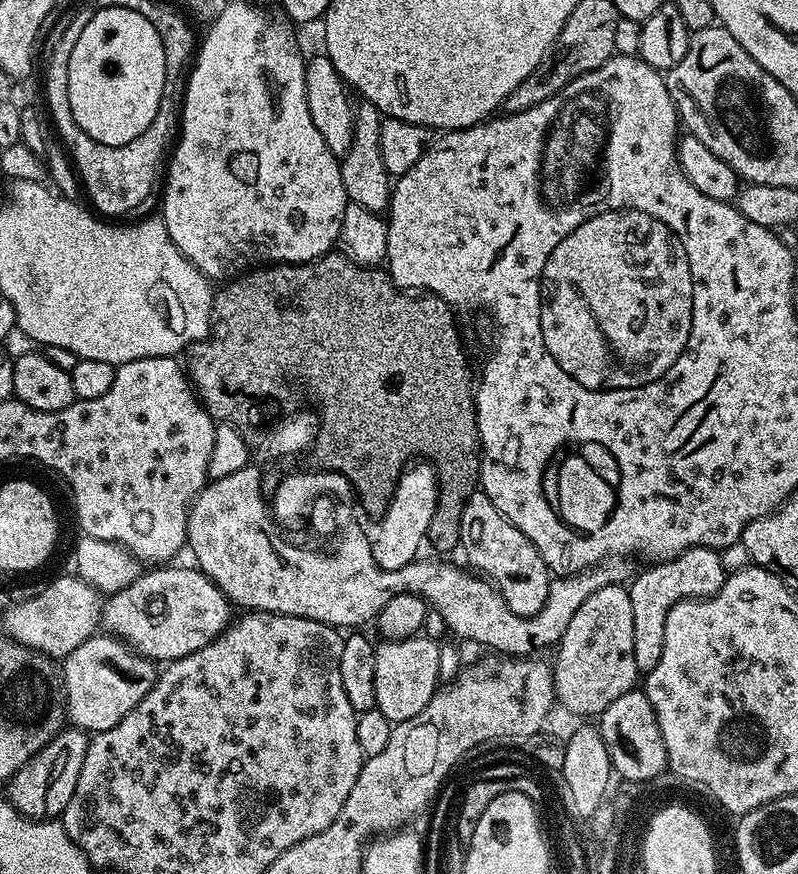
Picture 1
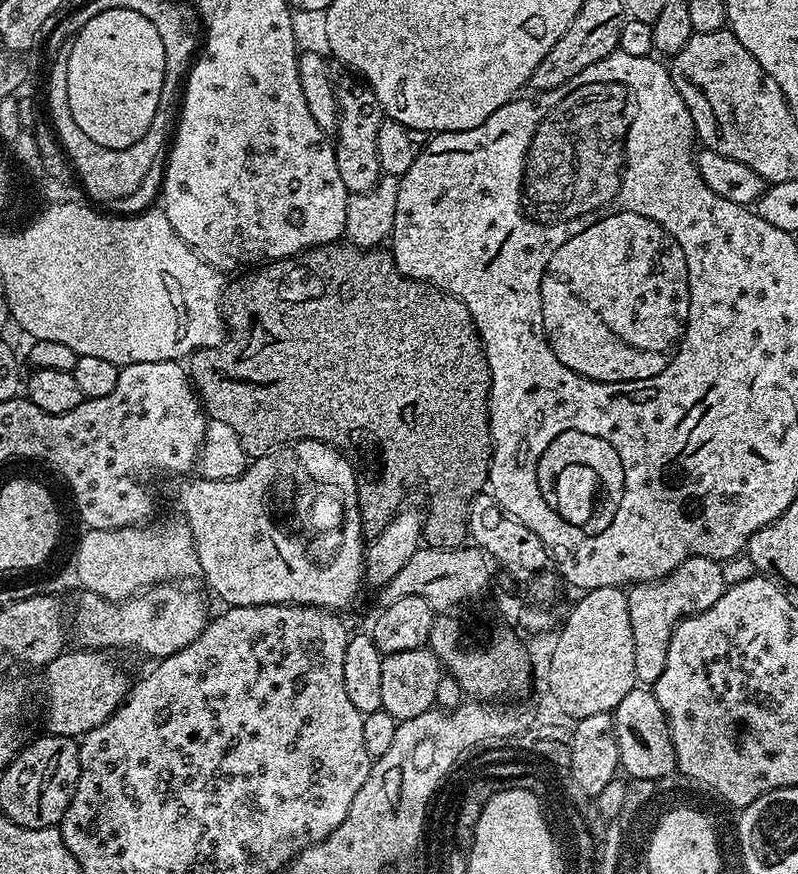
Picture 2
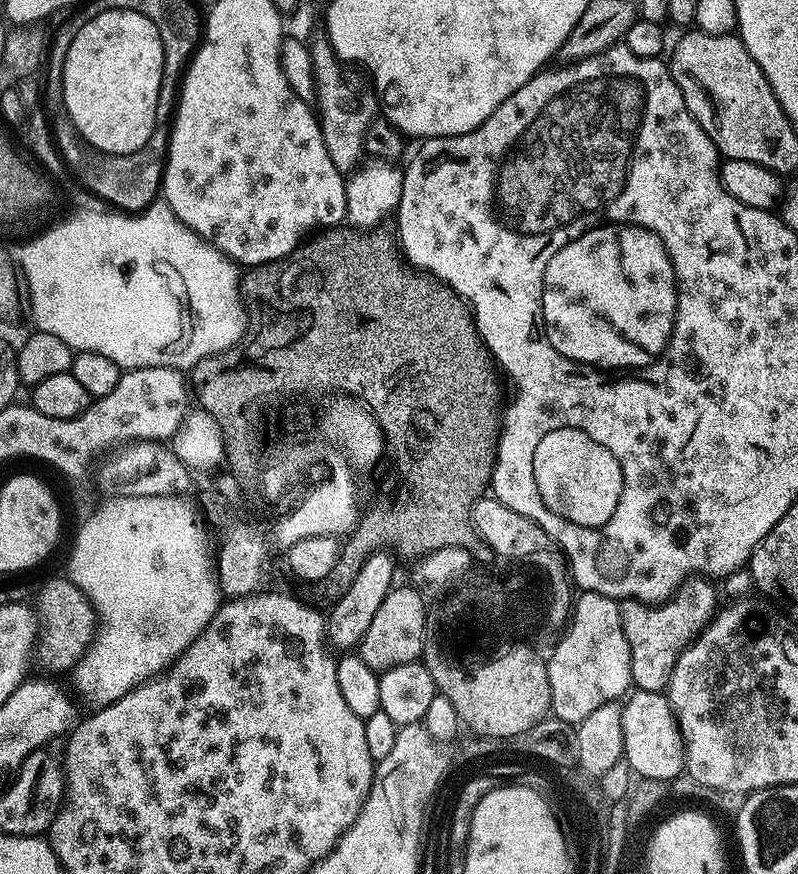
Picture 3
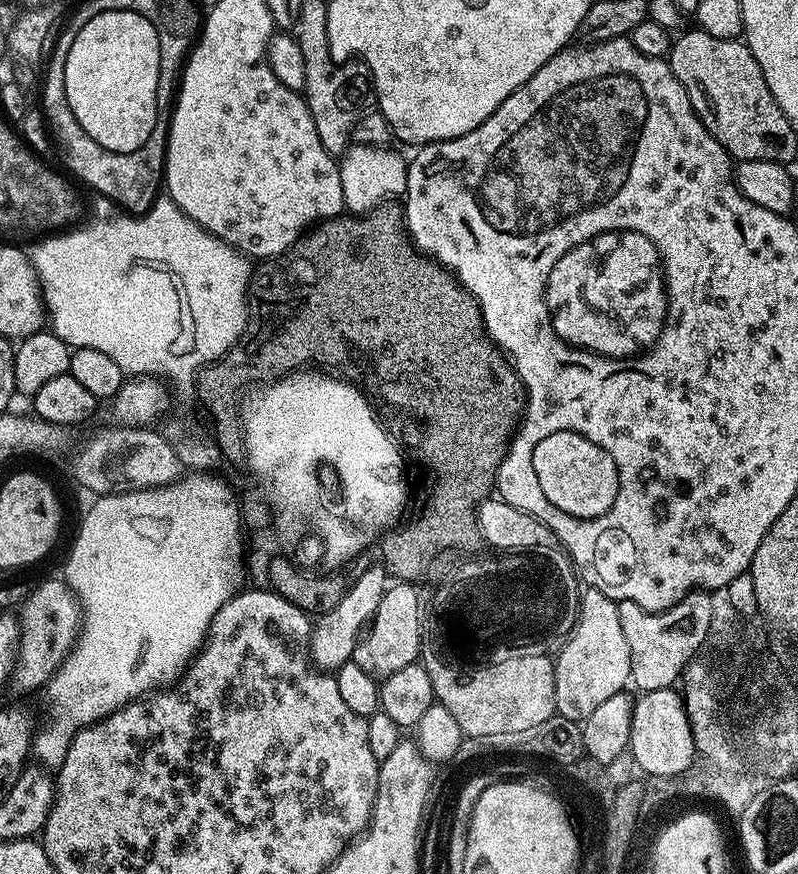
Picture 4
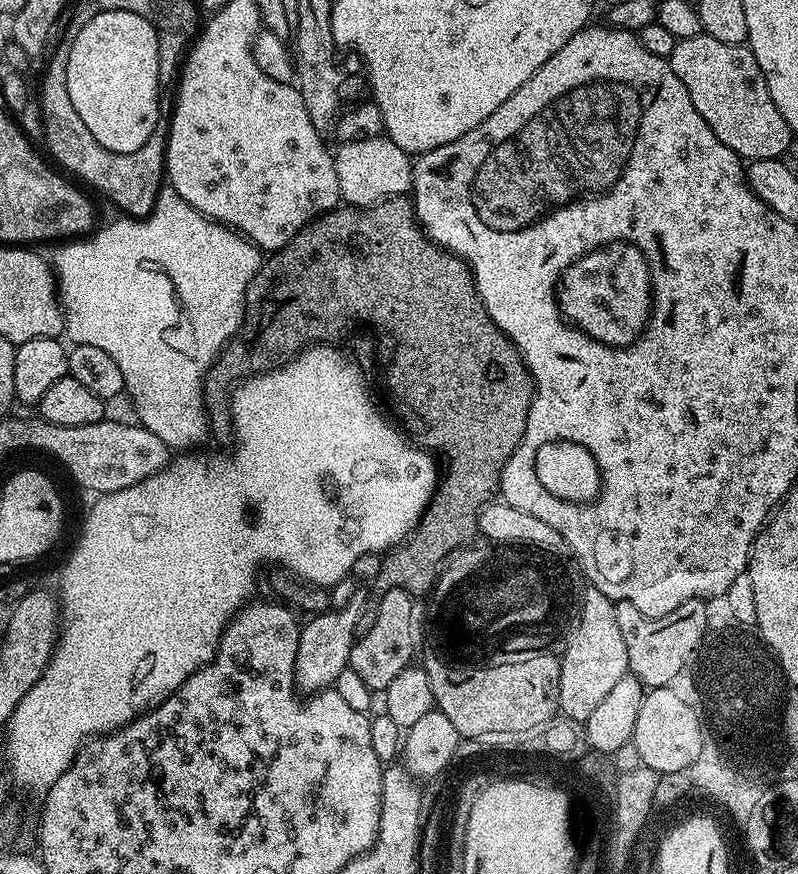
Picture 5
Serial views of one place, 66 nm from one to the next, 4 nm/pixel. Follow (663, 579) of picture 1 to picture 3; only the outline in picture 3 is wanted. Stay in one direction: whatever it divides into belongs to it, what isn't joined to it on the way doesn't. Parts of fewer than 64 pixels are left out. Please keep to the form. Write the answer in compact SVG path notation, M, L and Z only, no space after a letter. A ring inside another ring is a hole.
M693 574L688 577L688 579L683 580L680 583L680 587L676 589L675 592L672 593L671 596L668 597L667 600L663 602L645 602L642 600L621 600L620 601L620 613L622 614L622 630L626 634L626 642L630 646L630 670L632 671L632 683L635 685L639 691L642 692L664 692L665 689L668 687L668 679L670 678L670 674L674 670L674 666L682 650L684 649L685 645L692 642L693 638L696 635L699 635L701 629L704 628L705 624L708 623L709 620L712 619L714 613L717 611L718 603L716 604L716 592L718 596L718 588L716 588L711 579L705 578L700 574Z

